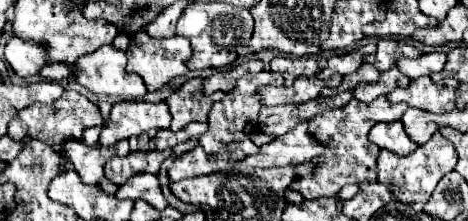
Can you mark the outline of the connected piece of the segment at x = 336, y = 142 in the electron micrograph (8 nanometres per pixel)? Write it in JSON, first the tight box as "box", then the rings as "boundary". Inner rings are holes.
{"box":[289,96,405,200],"boundary":[[[385,96],[375,98],[373,102],[357,102],[351,98],[343,108],[329,110],[313,120],[309,120],[309,132],[317,136],[319,142],[325,142],[325,154],[313,162],[295,166],[295,180],[289,184],[291,190],[299,192],[305,200],[317,200],[323,196],[337,194],[347,184],[377,182],[377,154],[379,148],[367,140],[369,130],[379,122],[395,122],[405,114],[403,104],[391,104]]]}

